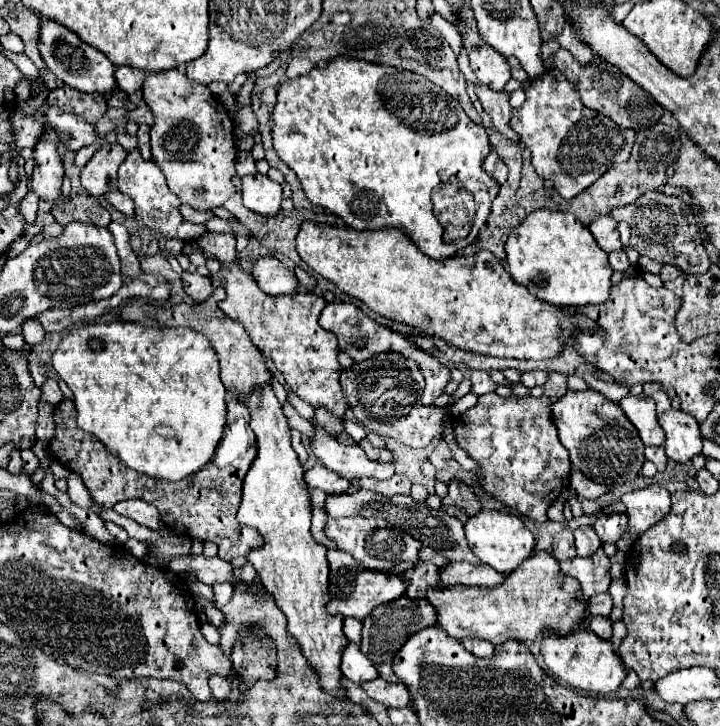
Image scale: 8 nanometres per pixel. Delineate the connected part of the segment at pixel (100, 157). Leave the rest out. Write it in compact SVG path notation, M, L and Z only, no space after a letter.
M103 144L81 172L81 184L91 196L105 196L117 190L117 170L127 152L117 144Z

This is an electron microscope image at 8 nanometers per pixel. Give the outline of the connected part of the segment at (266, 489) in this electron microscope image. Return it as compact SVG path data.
M269 384L255 386L251 394L241 398L241 402L251 412L249 424L251 424L251 430L255 432L255 438L257 438L257 458L253 460L253 464L243 480L243 502L237 512L237 522L257 528L265 540L265 544L261 548L247 554L247 560L257 570L257 576L261 578L263 586L275 598L275 604L287 616L287 630L301 644L301 652L307 658L309 666L319 674L323 690L327 690L329 694L333 694L337 698L343 698L345 692L341 690L341 684L339 684L339 680L341 680L341 670L339 670L341 652L347 646L347 638L341 628L343 618L331 616L325 608L325 604L329 602L327 548L323 544L319 544L309 532L309 528L311 528L311 494L309 494L309 488L305 486L303 468L297 460L297 454L291 448L291 434L289 434L287 418L283 414L283 404L277 400L277 396Z

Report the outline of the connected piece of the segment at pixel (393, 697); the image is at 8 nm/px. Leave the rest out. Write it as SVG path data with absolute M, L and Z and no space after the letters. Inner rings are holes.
M375 678L373 682L365 682L361 684L361 688L369 694L369 698L373 698L375 702L381 702L385 706L393 706L393 708L405 708L411 702L411 694L407 690L405 684L397 682L391 684L385 678Z

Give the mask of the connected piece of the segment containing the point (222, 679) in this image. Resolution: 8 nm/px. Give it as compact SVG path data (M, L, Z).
M213 674L213 678L209 678L209 686L211 686L211 694L215 700L225 700L231 692L231 680L229 676L217 676Z

